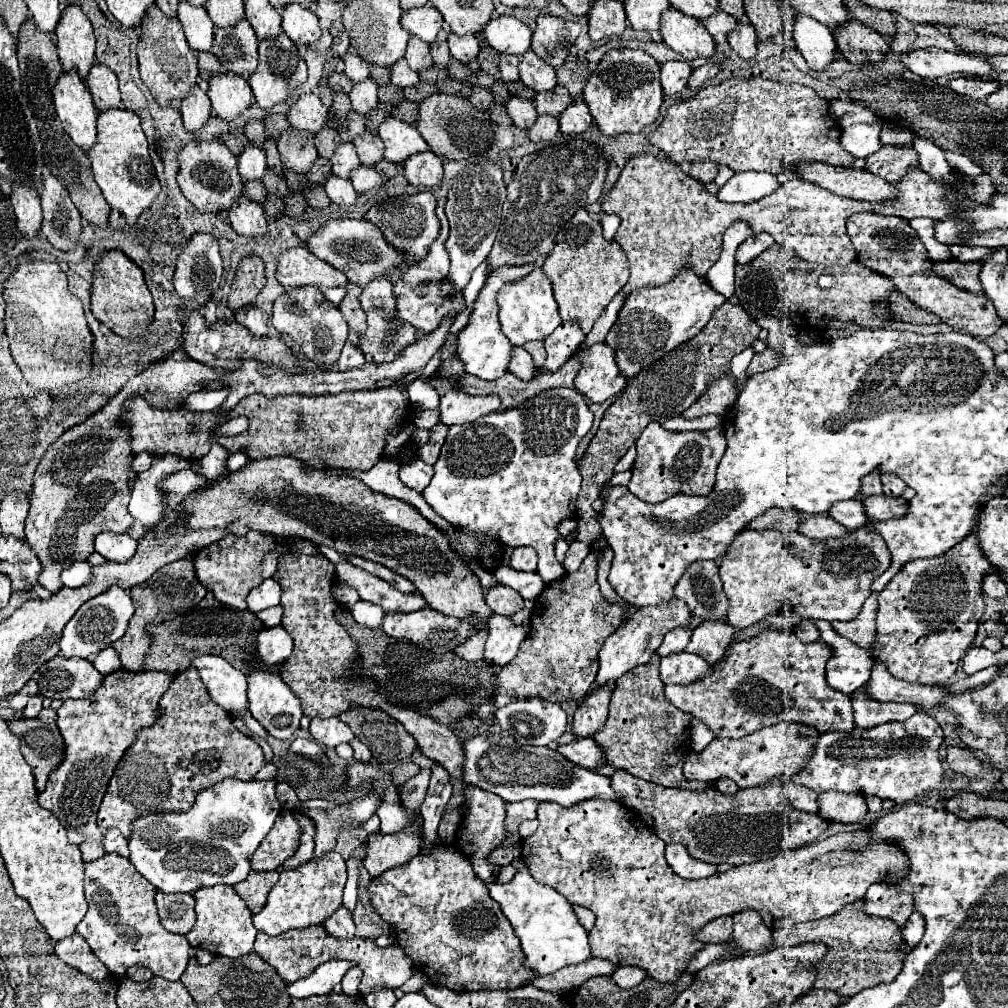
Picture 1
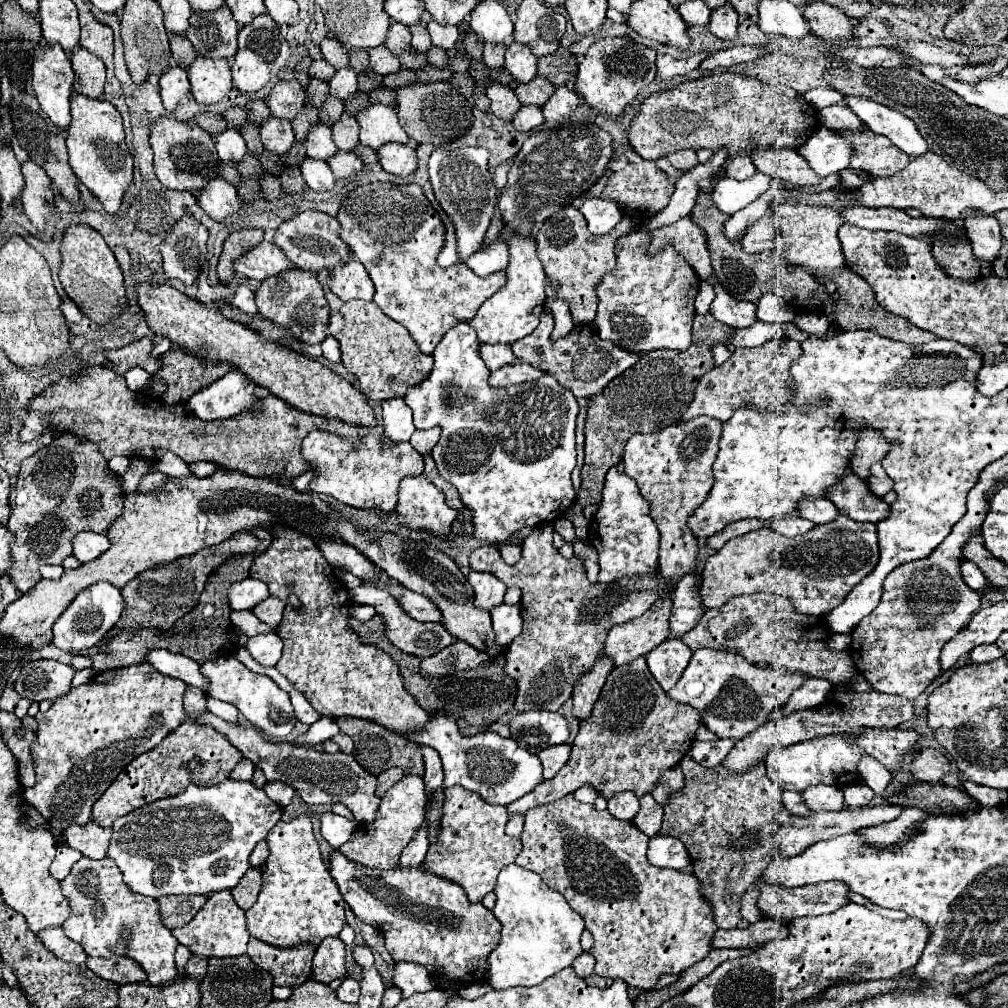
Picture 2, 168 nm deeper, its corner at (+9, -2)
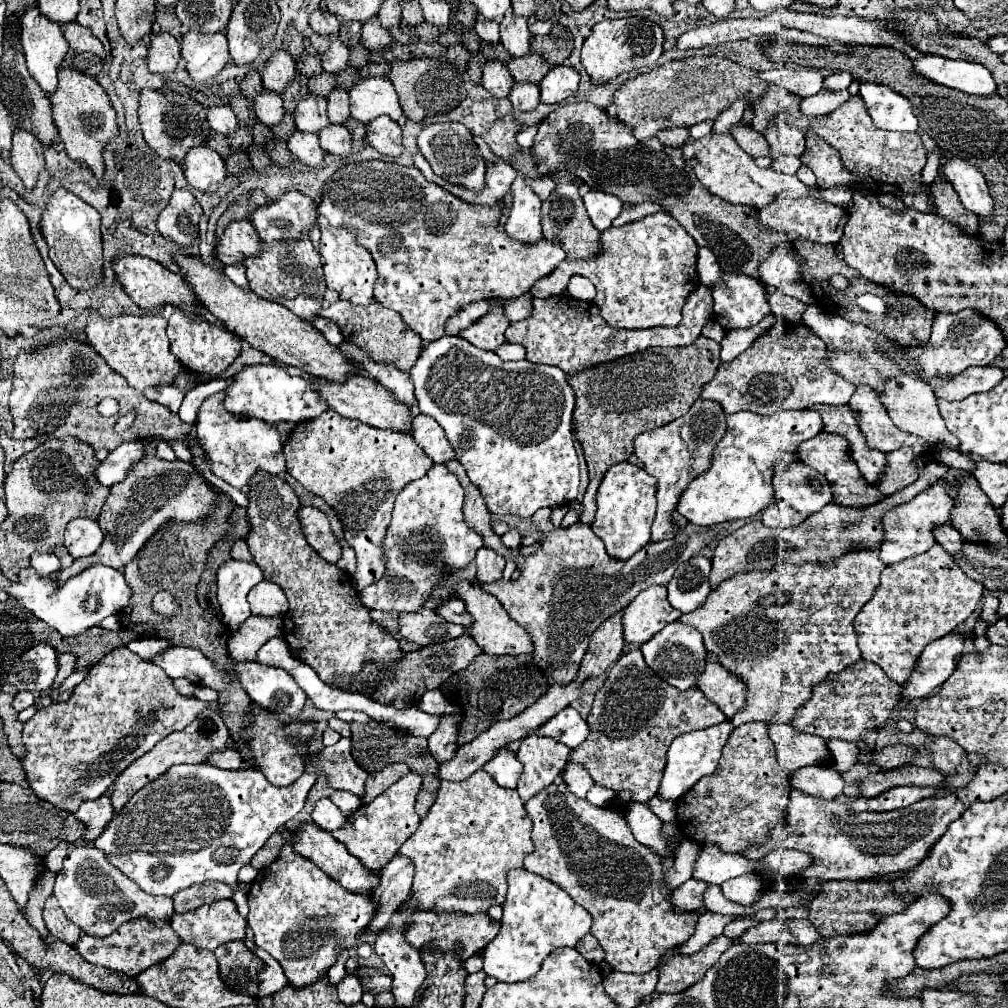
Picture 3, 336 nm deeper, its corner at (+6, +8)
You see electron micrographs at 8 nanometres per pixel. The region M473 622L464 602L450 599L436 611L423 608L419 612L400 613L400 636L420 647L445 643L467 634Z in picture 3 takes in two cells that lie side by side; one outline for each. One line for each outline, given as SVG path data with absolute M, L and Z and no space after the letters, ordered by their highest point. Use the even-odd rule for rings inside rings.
M450 599L445 601L437 610L439 614L448 622L452 622L455 625L463 627L466 632L474 622L474 618L471 617L468 610L466 610L465 604L460 599Z
M423 608L419 612L400 613L400 636L423 647L445 643L467 634L463 627L448 622L436 611Z

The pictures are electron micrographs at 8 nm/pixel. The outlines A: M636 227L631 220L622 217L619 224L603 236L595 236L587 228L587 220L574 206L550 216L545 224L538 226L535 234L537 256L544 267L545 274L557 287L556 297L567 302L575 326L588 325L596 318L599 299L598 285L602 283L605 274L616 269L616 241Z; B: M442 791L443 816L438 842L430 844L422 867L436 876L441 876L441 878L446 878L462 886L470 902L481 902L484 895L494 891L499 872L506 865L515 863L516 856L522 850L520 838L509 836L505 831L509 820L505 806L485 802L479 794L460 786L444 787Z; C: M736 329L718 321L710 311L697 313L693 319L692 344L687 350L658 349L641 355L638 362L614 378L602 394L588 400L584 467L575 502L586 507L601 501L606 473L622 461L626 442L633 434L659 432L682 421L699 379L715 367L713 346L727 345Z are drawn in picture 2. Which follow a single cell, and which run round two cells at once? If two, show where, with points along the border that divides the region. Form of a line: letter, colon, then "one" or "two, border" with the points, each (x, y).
A: one
B: one
C: one

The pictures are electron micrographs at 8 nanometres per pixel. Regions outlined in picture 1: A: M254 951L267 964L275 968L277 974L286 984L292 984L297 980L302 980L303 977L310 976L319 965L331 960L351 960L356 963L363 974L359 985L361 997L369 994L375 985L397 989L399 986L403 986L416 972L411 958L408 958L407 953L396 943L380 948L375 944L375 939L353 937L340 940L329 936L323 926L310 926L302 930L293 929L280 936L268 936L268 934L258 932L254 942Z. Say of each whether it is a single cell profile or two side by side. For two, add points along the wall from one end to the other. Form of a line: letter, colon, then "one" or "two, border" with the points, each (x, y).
A: one

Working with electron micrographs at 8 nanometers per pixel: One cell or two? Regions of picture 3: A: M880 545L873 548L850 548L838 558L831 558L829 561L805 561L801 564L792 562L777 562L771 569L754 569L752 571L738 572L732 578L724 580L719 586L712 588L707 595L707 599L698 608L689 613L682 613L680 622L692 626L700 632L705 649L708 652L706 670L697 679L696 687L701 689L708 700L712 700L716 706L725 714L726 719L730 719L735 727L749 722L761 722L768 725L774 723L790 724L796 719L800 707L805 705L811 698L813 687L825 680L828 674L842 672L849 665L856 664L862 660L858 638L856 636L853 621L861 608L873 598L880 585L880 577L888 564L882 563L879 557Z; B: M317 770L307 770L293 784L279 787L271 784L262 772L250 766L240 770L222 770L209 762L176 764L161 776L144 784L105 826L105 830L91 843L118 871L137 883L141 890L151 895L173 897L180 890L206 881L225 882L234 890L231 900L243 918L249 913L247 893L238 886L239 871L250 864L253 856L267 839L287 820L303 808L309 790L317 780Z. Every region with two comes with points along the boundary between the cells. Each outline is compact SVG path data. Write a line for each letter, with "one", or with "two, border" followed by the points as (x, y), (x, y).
A: two, border (708, 655), (745, 686), (744, 702), (729, 718)
B: one

